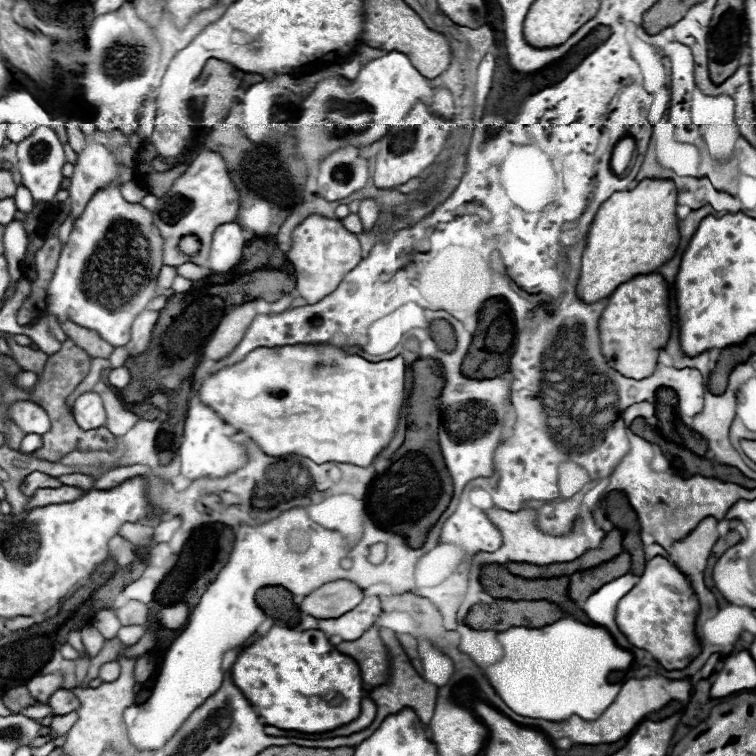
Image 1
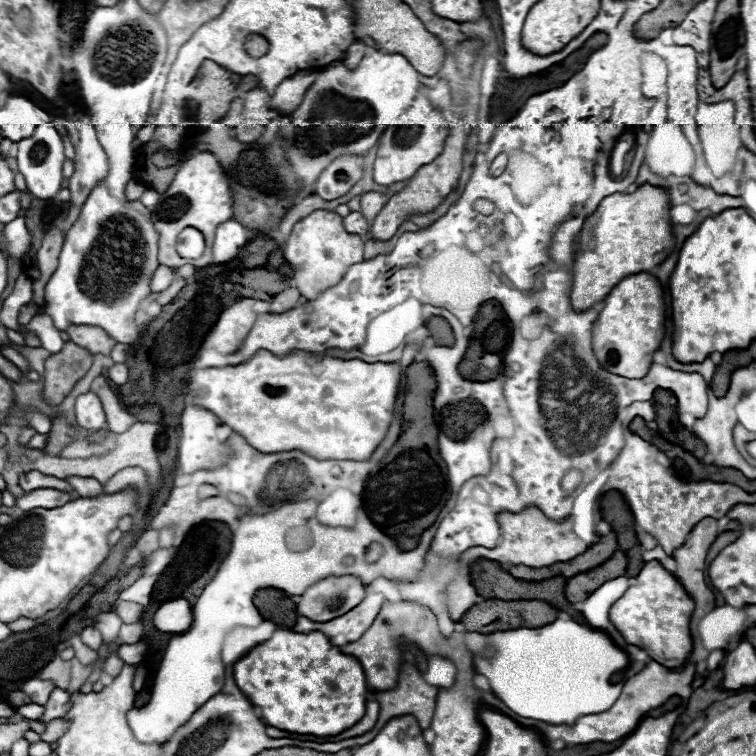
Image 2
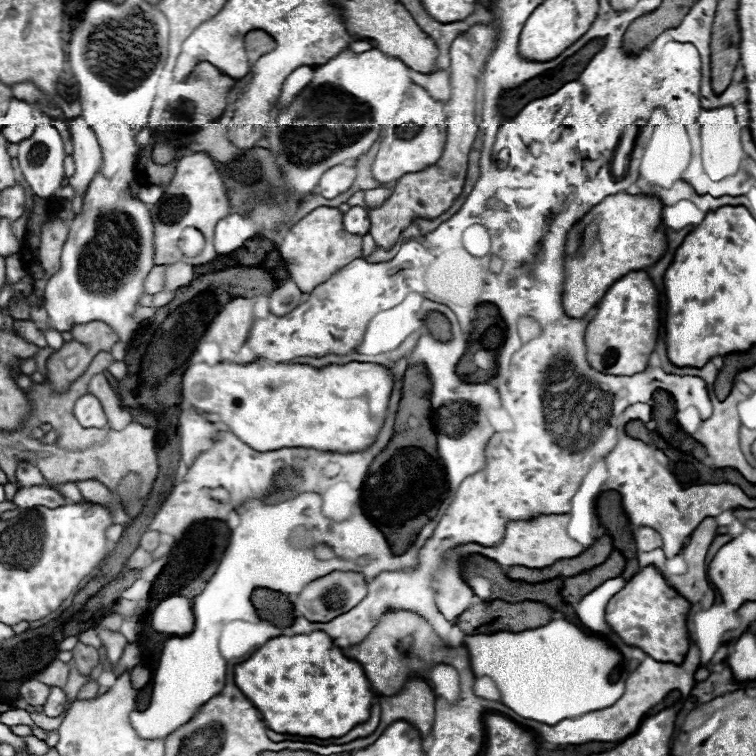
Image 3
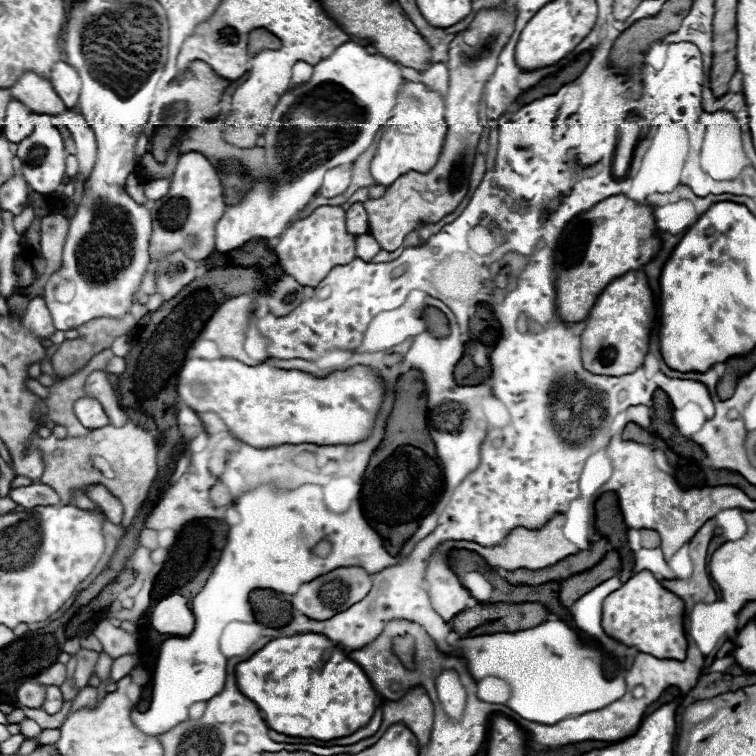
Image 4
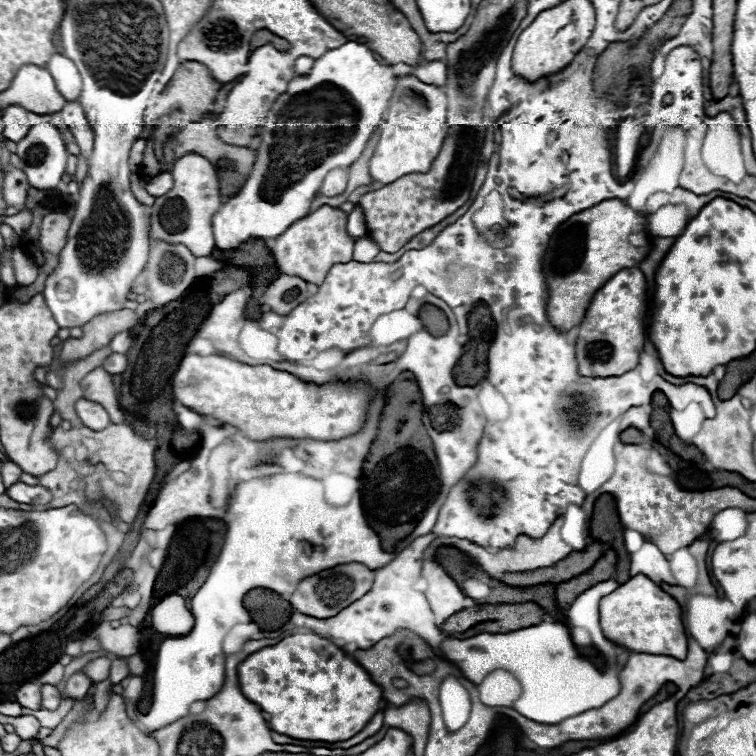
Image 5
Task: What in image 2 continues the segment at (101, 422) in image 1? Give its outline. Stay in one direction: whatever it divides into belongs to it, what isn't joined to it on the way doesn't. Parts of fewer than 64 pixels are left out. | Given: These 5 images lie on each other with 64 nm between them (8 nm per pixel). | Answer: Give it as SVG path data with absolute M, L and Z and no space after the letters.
M94 392L78 396L74 410L76 410L78 426L82 426L86 430L106 428L106 416L102 412L102 402L98 400L98 396L94 396Z

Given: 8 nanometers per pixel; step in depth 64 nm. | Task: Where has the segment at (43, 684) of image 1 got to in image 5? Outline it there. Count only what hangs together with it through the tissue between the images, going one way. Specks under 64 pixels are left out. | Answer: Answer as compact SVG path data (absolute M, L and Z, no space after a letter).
M26 682L22 684L22 688L16 690L16 702L24 708L32 708L32 710L38 710L40 708L40 686L36 682Z

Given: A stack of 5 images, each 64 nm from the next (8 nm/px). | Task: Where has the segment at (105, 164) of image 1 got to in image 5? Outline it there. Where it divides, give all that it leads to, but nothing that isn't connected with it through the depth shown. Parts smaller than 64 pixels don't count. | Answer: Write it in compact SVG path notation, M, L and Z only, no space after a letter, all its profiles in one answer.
M78 100L74 102L68 102L64 104L62 108L62 118L64 118L64 124L72 130L74 138L76 138L76 144L80 146L80 152L90 158L92 154L92 144L94 144L94 134L92 134L92 128L84 116L84 110L82 110L82 104Z

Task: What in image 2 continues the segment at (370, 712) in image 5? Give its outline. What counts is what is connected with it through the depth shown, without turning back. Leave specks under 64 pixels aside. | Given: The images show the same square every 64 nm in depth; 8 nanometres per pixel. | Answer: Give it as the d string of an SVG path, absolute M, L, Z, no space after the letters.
M276 630L270 640L258 644L234 664L234 680L236 686L244 692L244 696L252 702L252 706L258 708L262 722L278 730L312 736L336 736L352 728L366 714L368 686L362 666L352 656L342 656L340 648L332 646L330 638L322 632L298 634L288 630Z

